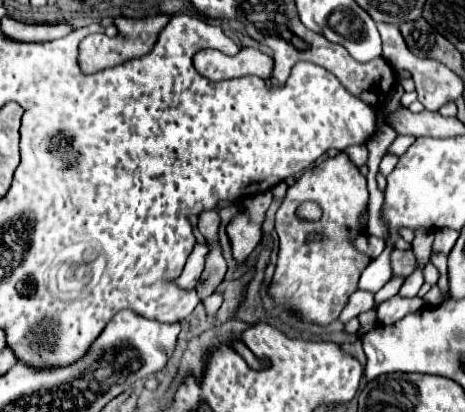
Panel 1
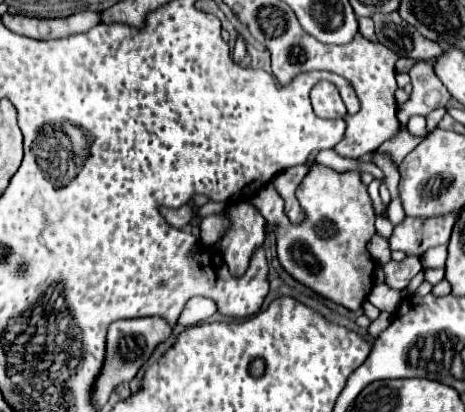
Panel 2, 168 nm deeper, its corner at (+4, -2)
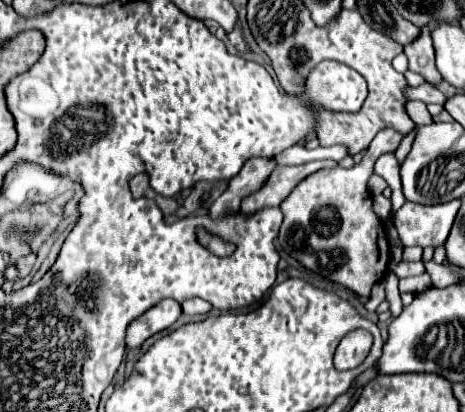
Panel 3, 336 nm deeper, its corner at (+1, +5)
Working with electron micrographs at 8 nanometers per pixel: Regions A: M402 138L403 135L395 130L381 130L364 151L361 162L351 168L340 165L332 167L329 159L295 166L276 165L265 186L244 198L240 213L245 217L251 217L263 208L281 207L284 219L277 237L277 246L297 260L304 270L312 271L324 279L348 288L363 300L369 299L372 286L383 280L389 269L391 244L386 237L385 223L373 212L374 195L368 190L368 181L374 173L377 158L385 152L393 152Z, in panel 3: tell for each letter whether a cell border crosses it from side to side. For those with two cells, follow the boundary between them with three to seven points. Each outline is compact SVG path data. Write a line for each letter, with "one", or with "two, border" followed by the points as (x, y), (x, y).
A: two, border (332, 167), (321, 168), (307, 175), (280, 202), (280, 206)

